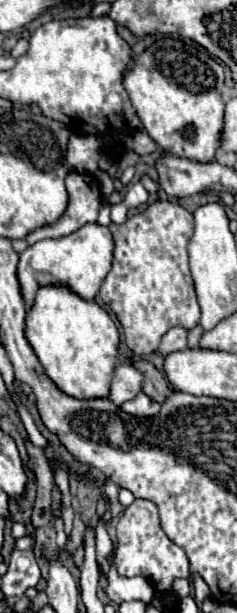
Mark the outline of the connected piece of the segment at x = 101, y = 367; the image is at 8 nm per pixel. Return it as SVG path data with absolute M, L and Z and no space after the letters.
M41 287L37 291L35 305L27 311L25 323L27 341L49 379L63 393L75 399L109 397L121 335L105 309L101 309L95 301L81 299L67 287Z

